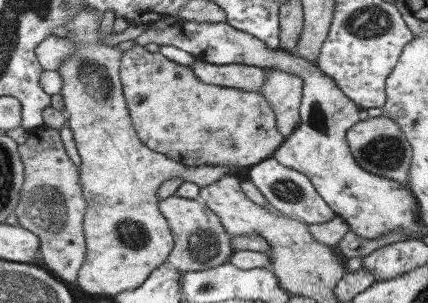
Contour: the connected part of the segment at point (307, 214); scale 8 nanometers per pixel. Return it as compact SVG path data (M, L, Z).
M272 157L253 165L247 172L247 176L265 197L265 200L285 216L311 225L329 222L335 215L317 194L317 191L312 187L310 180L305 175L278 164Z

